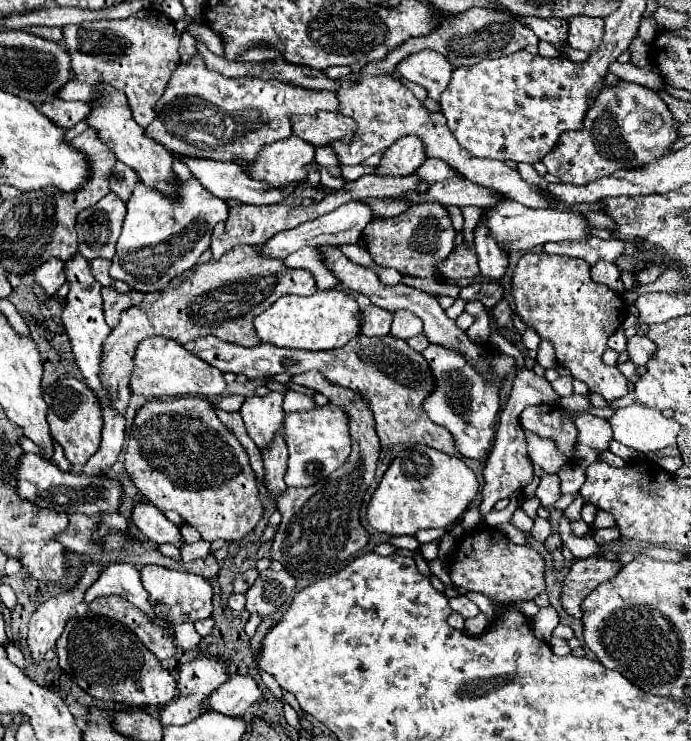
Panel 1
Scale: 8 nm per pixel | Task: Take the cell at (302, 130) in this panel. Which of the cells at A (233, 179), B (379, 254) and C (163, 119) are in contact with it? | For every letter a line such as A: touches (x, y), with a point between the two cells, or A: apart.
A: apart
B: apart
C: touches (308, 115)

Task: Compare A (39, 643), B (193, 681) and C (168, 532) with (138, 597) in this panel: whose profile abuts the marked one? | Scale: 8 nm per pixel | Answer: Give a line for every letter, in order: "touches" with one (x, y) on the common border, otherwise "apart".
A: touches (92, 583)
B: apart
C: apart

